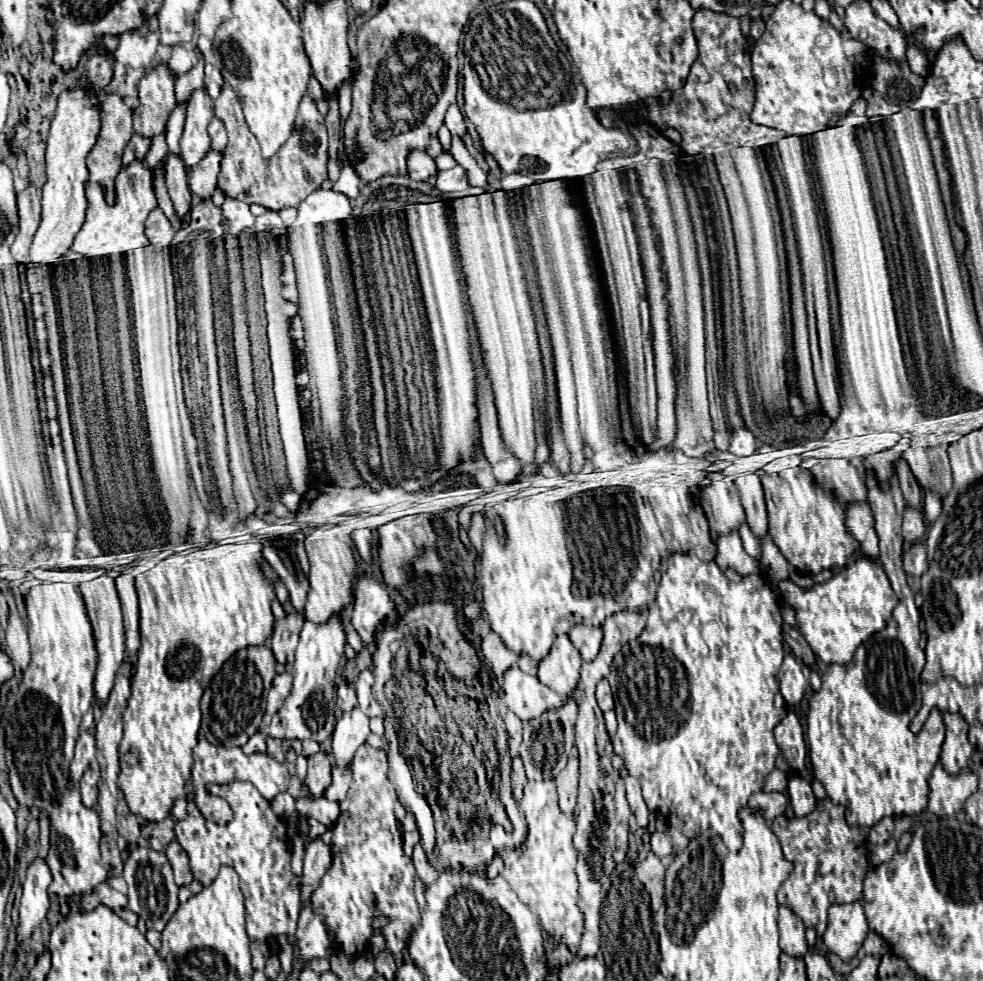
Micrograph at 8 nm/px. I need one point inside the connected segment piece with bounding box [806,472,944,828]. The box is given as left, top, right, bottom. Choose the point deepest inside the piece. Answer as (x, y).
(861, 749)

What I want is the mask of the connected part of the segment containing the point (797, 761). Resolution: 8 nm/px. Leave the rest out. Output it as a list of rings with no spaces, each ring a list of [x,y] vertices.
[[[786,706],[786,716],[774,728],[774,736],[776,736],[776,744],[780,746],[782,756],[786,758],[788,766],[794,772],[802,772],[804,760],[806,760],[806,742],[804,742],[800,720],[792,712],[790,706]]]

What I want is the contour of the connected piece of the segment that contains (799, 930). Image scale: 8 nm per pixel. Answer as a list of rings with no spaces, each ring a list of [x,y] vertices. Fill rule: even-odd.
[[[780,906],[778,914],[778,928],[780,928],[780,948],[788,956],[802,958],[808,952],[808,944],[804,938],[804,924],[802,920],[786,906]]]

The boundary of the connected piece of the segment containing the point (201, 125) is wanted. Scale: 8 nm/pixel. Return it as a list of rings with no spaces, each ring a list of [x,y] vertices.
[[[206,88],[194,90],[186,102],[186,126],[180,138],[182,148],[180,158],[188,168],[198,164],[210,150],[210,136],[206,128],[212,118],[214,118],[212,98],[208,96]]]

